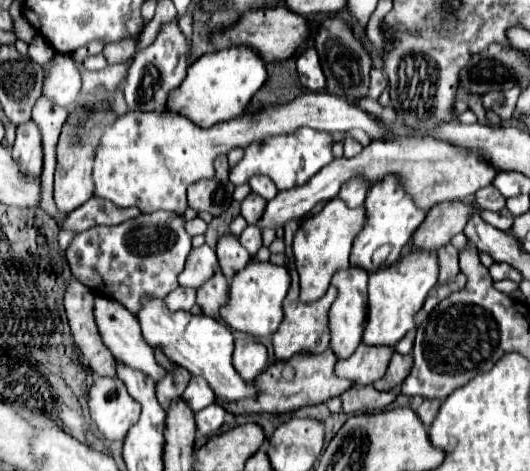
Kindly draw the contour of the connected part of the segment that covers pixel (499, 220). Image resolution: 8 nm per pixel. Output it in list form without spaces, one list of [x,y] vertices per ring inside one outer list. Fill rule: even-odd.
[[[504,208],[504,210],[498,210],[498,212],[492,212],[492,210],[480,210],[480,216],[482,216],[482,220],[484,222],[488,222],[488,224],[492,224],[494,228],[498,228],[498,230],[508,230],[508,228],[512,228],[512,224],[514,224],[514,216]]]

